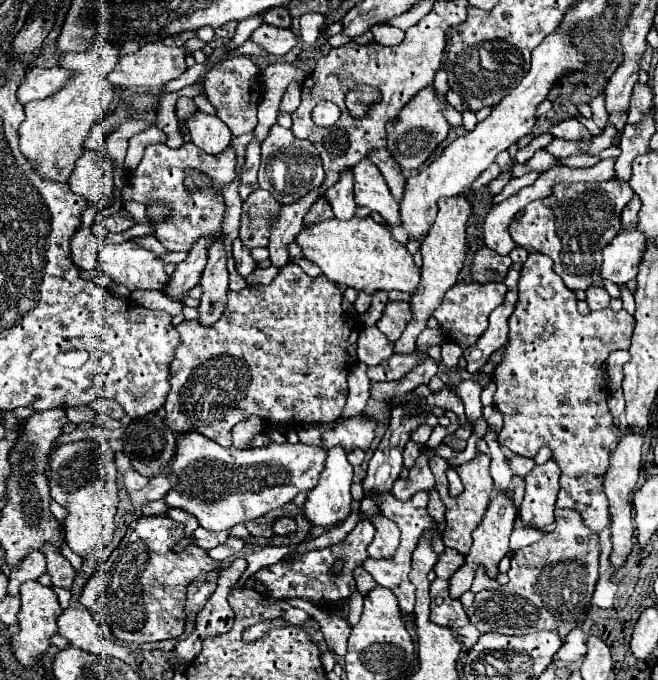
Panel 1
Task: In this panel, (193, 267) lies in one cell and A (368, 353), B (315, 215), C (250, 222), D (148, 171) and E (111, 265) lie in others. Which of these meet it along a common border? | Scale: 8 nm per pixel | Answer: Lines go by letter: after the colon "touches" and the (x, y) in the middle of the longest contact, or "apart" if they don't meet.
A: apart
B: apart
C: apart
D: touches (200, 239)
E: touches (168, 283)

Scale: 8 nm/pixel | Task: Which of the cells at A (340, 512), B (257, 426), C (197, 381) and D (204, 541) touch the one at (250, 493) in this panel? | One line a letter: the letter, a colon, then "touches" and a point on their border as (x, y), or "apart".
A: touches (324, 464)
B: touches (239, 447)
C: touches (205, 436)
D: touches (212, 530)

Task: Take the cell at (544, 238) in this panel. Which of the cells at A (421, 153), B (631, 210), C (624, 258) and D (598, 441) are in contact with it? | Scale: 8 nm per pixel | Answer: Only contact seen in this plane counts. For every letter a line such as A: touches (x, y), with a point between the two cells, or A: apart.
A: apart
B: touches (623, 208)
C: touches (602, 255)
D: touches (553, 268)

